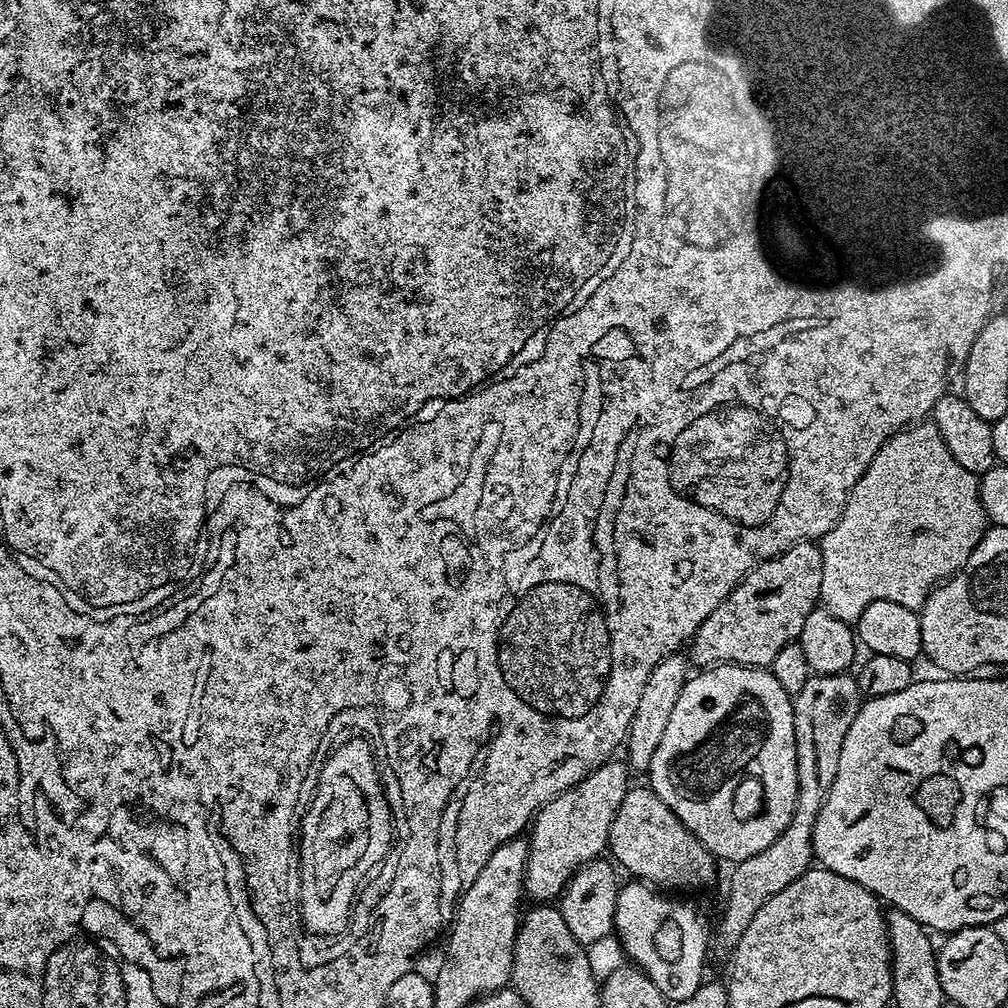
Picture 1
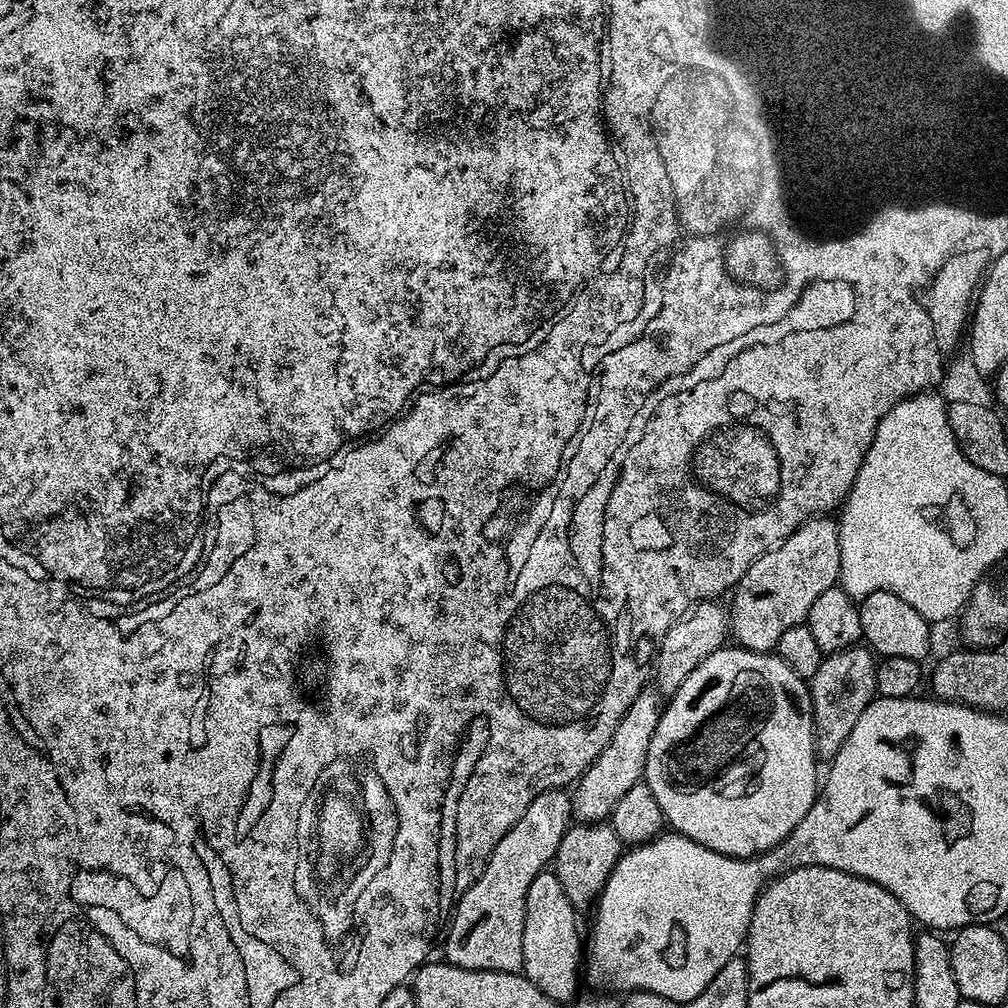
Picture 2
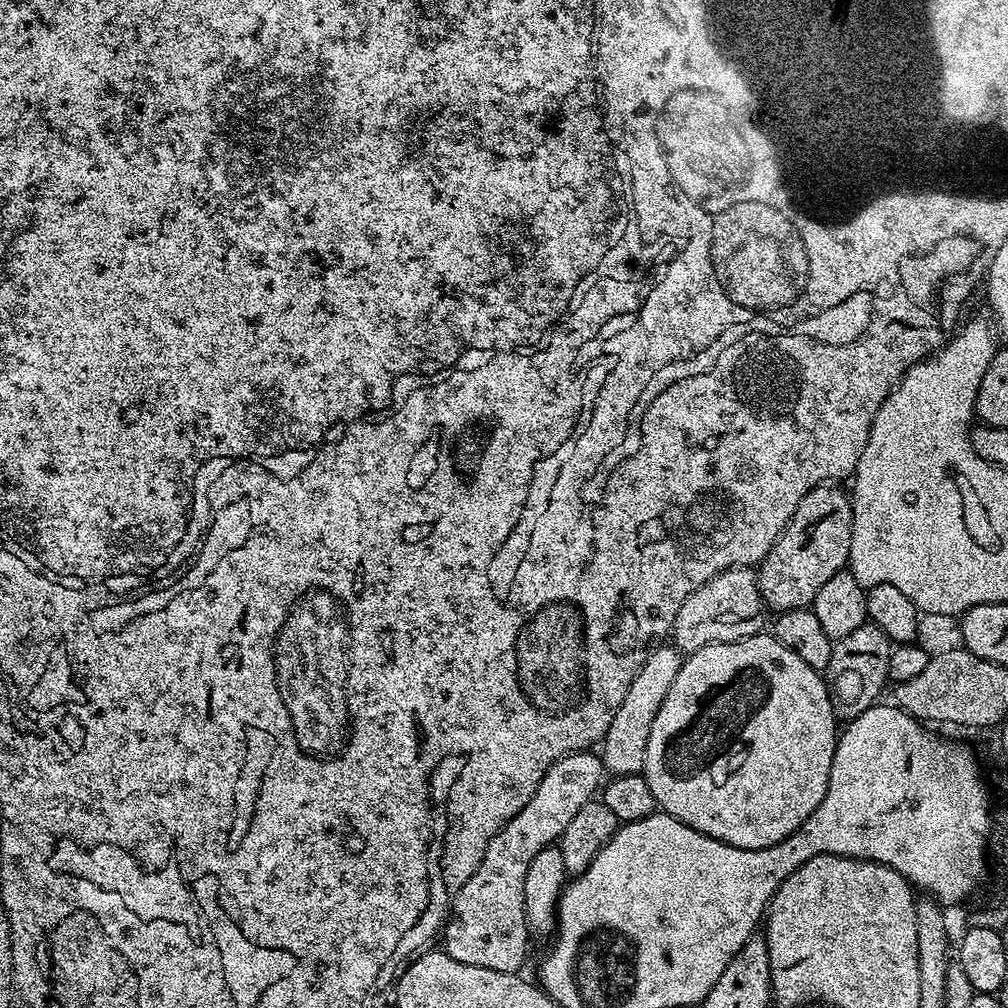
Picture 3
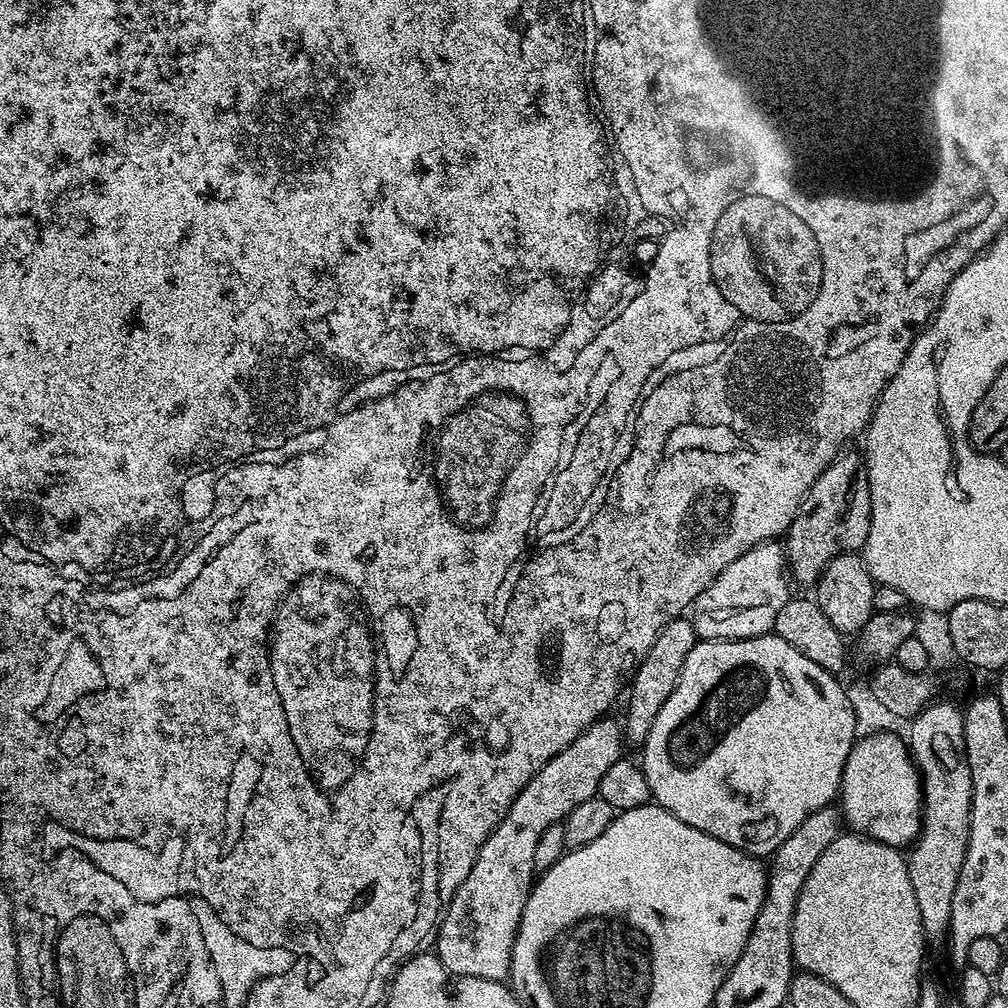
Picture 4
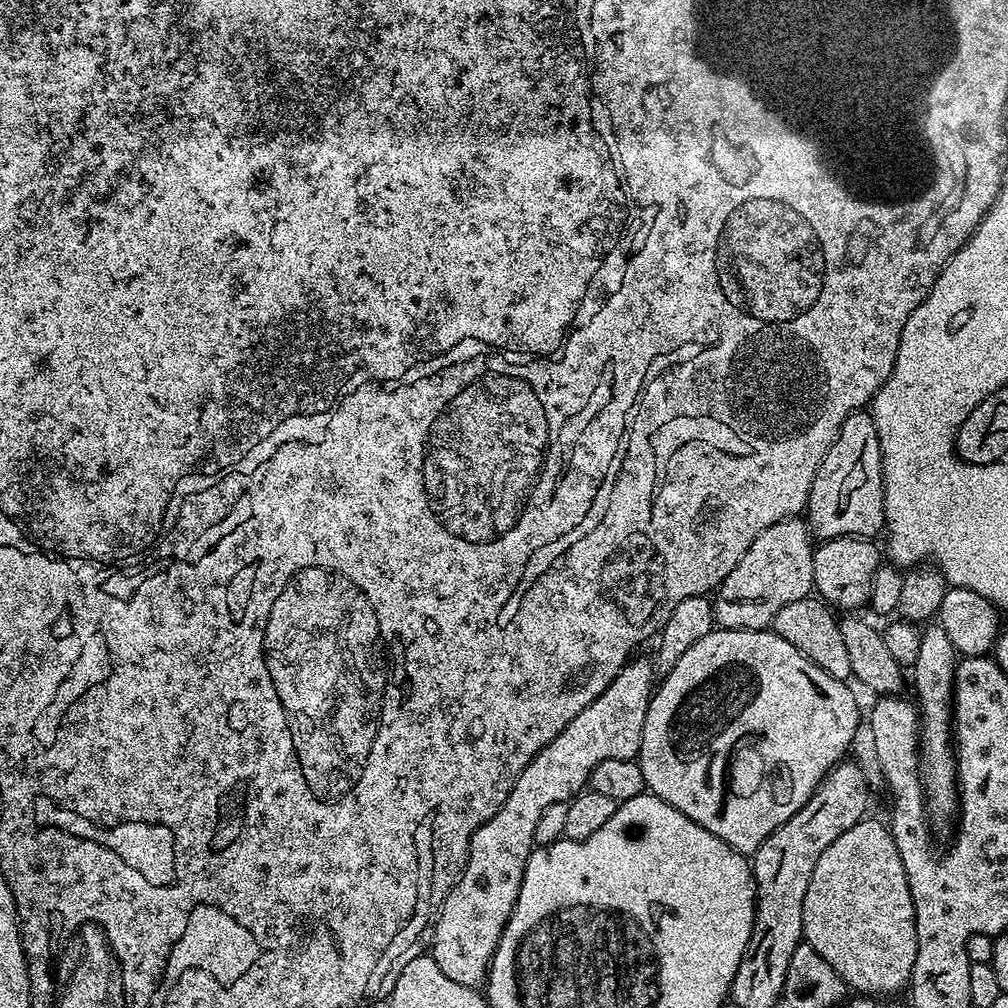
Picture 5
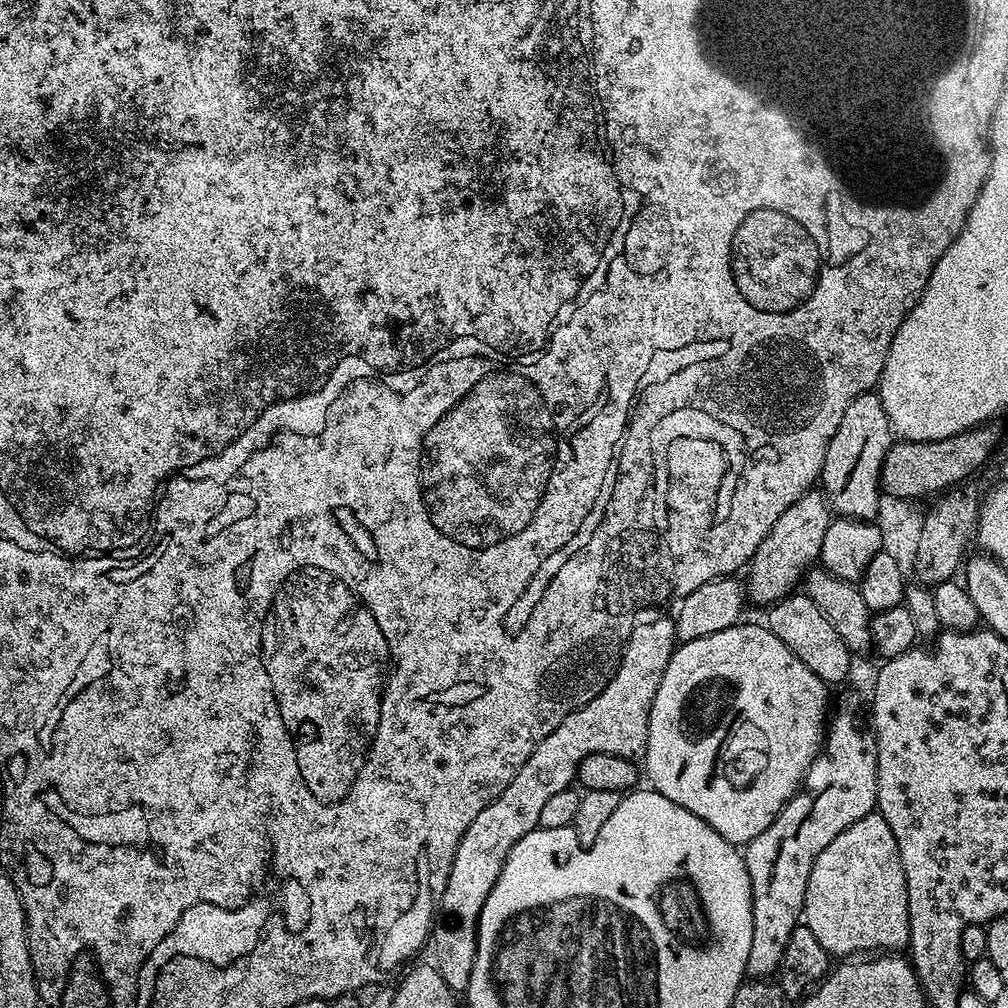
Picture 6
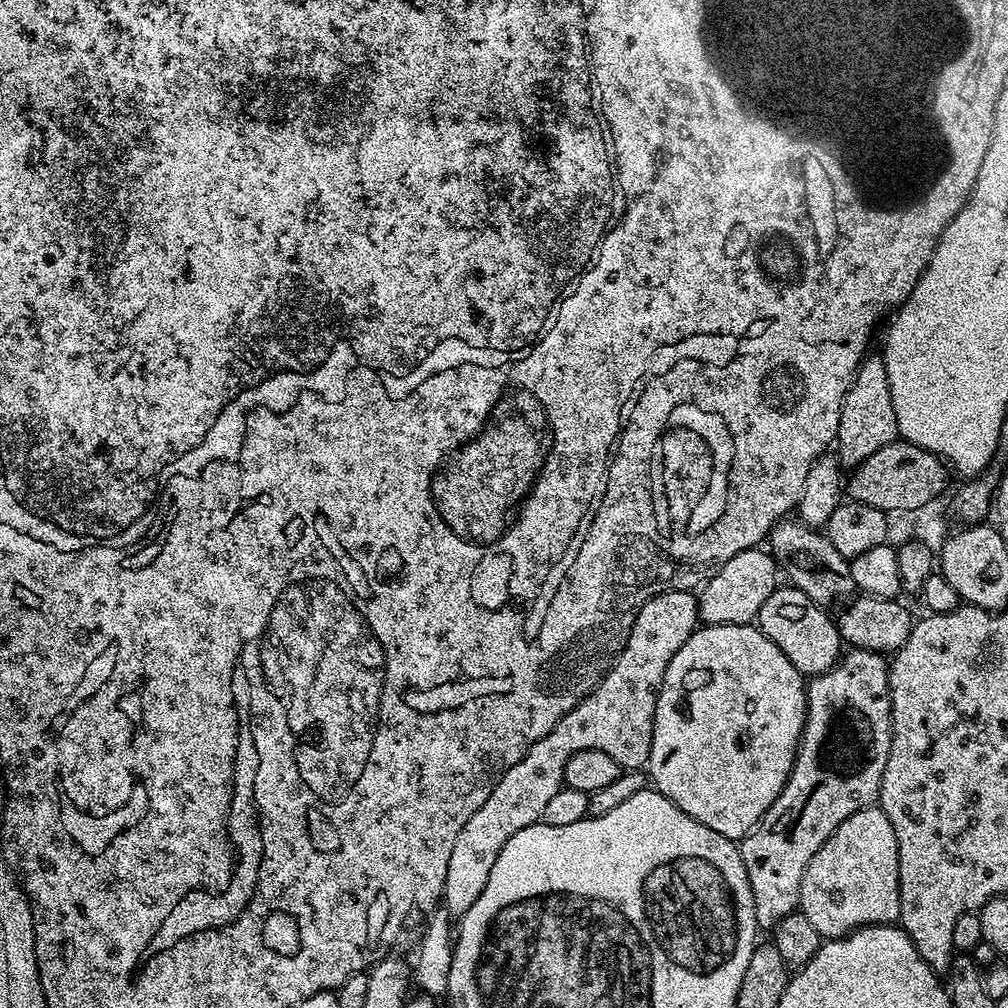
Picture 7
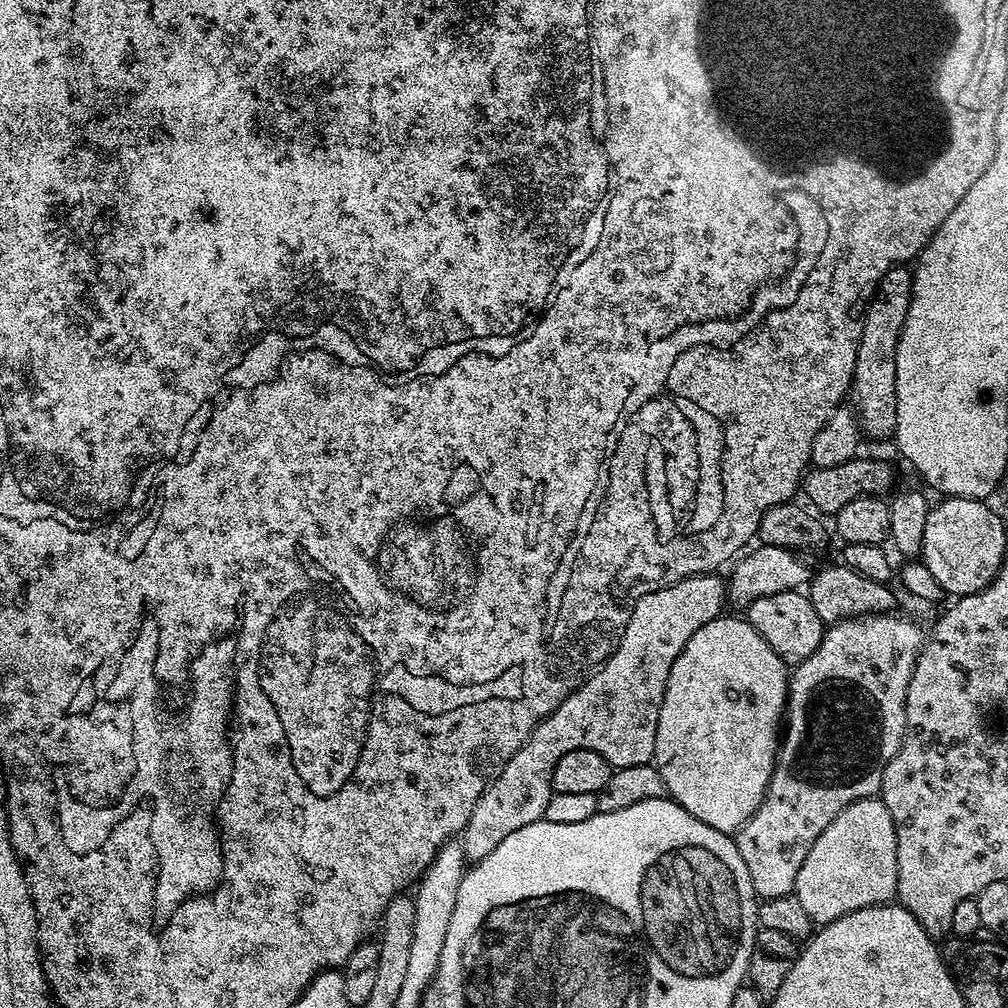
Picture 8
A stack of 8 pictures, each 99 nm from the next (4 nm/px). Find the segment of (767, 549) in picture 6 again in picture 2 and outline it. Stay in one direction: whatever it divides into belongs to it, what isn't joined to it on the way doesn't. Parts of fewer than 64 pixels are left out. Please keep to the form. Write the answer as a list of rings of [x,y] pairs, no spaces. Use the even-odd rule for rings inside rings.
[[[705,600],[689,608],[688,613],[666,630],[666,634],[660,639],[654,657],[654,688],[661,697],[670,698],[694,674],[694,670],[710,654],[725,647],[730,636],[730,612],[716,600]],[[725,639],[725,640],[724,640]],[[656,668],[656,672],[655,672]],[[656,680],[656,684],[655,684]]]

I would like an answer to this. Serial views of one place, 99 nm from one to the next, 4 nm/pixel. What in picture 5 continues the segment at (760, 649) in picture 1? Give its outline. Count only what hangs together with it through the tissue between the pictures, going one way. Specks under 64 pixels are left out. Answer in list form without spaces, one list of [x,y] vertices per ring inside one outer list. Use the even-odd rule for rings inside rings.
[[[871,411],[851,412],[842,422],[834,446],[822,458],[808,491],[806,523],[815,539],[823,542],[839,536],[876,538],[885,531],[884,471]]]

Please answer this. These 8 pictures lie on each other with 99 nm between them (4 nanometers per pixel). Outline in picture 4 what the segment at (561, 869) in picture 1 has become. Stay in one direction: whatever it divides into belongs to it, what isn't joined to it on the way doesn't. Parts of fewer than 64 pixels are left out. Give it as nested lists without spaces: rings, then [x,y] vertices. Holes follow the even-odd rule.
[[[688,618],[666,622],[658,638],[654,638],[654,646],[650,646],[650,650],[642,658],[642,662],[632,673],[626,688],[628,709],[624,712],[624,720],[622,719],[622,731],[629,745],[642,746],[646,742],[650,734],[650,726],[654,726],[654,718],[658,718],[658,710],[662,710],[662,702],[670,698],[682,674],[682,662],[686,662],[686,654],[690,654],[690,650],[697,642],[696,631],[691,619]]]

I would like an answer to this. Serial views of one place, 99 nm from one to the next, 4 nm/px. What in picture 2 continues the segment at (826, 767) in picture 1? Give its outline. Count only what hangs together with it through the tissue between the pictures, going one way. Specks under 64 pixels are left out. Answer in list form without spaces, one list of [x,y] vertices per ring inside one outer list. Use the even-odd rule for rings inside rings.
[[[857,646],[841,652],[829,652],[818,666],[818,674],[810,681],[812,694],[812,728],[816,731],[816,754],[821,761],[830,762],[838,754],[842,742],[850,738],[854,722],[876,695],[876,666],[878,660],[871,648]]]

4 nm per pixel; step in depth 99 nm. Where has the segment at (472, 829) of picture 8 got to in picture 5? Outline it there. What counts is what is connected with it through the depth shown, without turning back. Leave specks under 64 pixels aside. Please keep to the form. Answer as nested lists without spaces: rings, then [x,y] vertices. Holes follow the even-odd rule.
[[[633,658],[624,665],[624,669],[617,674],[614,682],[558,738],[551,740],[542,751],[531,760],[518,774],[506,802],[502,802],[502,810],[490,818],[482,826],[478,826],[476,833],[470,838],[468,847],[468,865],[464,867],[464,873],[455,881],[456,884],[448,892],[444,905],[439,905],[438,915],[434,920],[432,932],[432,949],[430,955],[434,962],[438,962],[438,970],[446,974],[454,982],[462,982],[462,986],[470,986],[479,989],[488,979],[488,968],[494,958],[494,950],[502,938],[502,930],[518,902],[518,890],[522,886],[524,867],[528,861],[528,855],[534,847],[534,825],[538,823],[538,817],[546,806],[563,804],[585,791],[590,774],[598,762],[606,762],[606,758],[622,758],[623,760],[636,760],[640,755],[640,743],[642,742],[642,726],[646,722],[646,710],[652,700],[654,691],[654,664],[651,659],[639,660]]]

